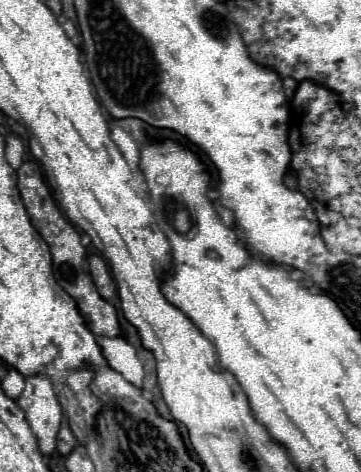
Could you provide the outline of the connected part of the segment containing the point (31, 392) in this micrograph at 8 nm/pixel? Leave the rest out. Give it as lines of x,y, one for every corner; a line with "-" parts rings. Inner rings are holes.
40,374
26,378
26,388
16,402
26,414
40,452
50,456
56,450
56,436
62,422
62,406
56,400
50,380

